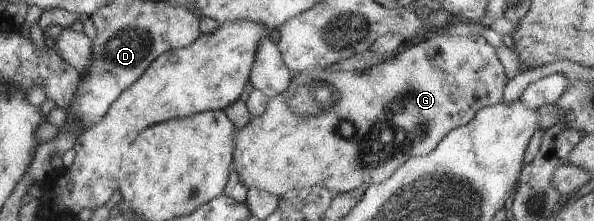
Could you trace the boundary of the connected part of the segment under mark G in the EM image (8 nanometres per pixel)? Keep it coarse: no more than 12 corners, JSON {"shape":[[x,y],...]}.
{"shape":[[478,35],[291,76],[233,134],[277,197],[382,182],[503,100]]}

